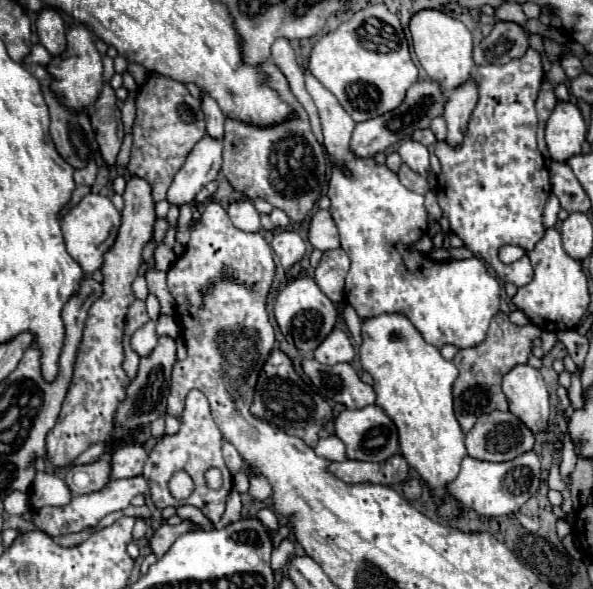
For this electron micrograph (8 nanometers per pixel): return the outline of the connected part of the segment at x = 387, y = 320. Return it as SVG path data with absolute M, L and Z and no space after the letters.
M383 313L377 317L369 317L361 321L361 345L359 345L359 359L363 369L373 377L373 389L377 393L377 405L393 419L399 431L399 449L403 457L409 461L413 469L429 483L431 489L447 487L459 473L461 459L467 455L465 451L465 435L457 425L453 413L453 395L451 387L457 379L457 367L443 359L437 347L429 345L415 325L401 313Z

